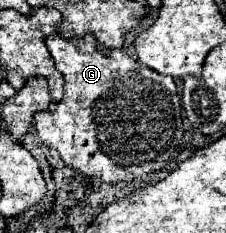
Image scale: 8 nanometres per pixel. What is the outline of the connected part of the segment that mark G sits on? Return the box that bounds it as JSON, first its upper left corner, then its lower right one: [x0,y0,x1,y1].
[34,34,186,184]

